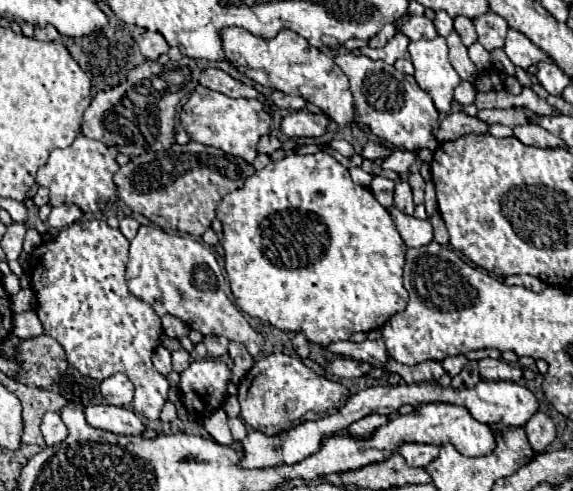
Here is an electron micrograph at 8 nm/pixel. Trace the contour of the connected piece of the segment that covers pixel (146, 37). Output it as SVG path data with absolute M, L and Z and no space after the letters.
M142 32L140 38L138 38L138 48L140 48L140 54L148 60L158 60L160 54L168 52L168 42L164 40L164 36L160 36L160 32Z

